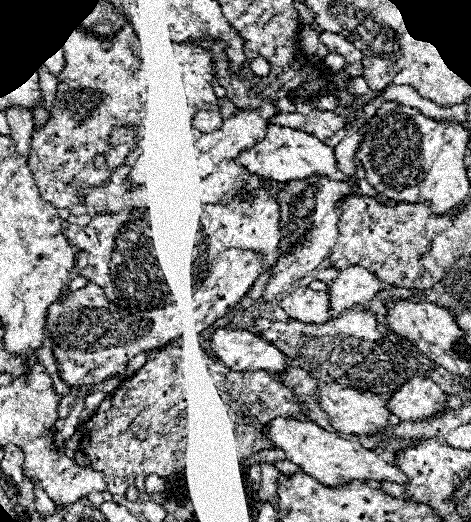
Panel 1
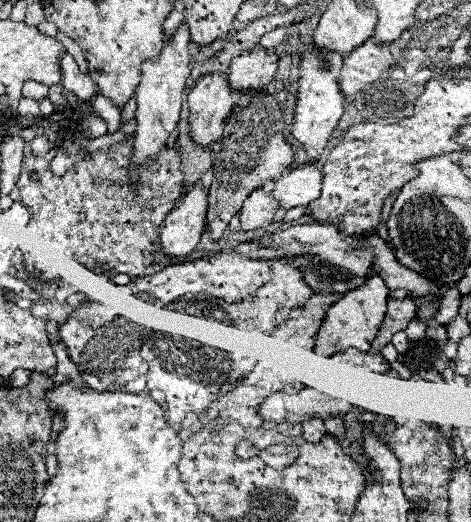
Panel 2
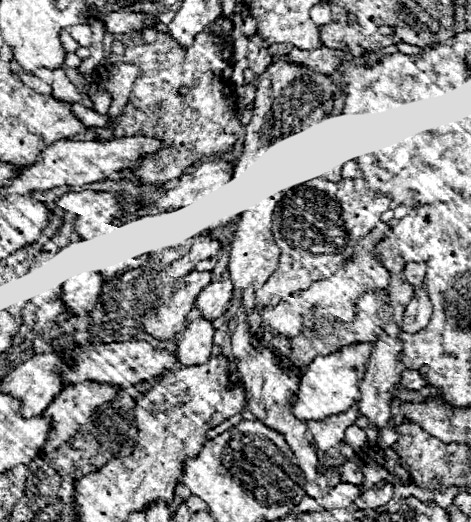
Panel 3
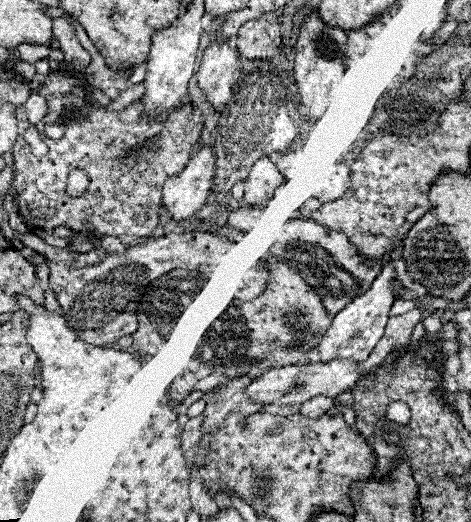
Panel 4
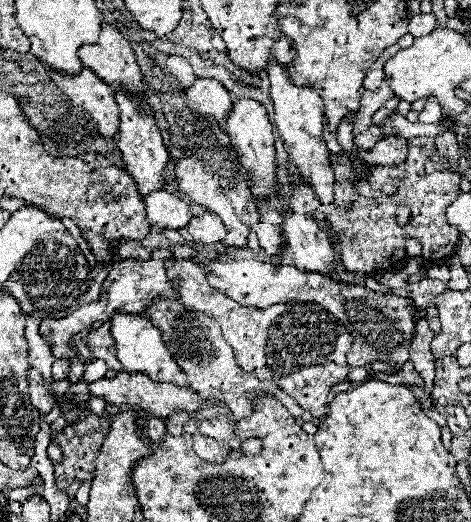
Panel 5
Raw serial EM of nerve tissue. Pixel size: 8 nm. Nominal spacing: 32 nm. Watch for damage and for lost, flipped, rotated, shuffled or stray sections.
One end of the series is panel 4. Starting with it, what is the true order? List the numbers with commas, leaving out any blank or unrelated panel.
4, 1, 2, 3, 5

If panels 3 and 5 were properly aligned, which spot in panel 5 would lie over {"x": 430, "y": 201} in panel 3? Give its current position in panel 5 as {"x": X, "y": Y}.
{"x": 322, "y": 458}

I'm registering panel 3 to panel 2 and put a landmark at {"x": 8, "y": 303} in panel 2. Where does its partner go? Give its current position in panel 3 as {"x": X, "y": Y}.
{"x": 249, "y": 9}

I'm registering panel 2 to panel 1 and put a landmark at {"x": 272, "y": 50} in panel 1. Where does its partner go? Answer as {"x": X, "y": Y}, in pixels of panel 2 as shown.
{"x": 409, "y": 431}

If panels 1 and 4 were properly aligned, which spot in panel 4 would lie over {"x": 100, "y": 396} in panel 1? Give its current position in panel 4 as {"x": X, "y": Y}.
{"x": 67, "y": 240}

